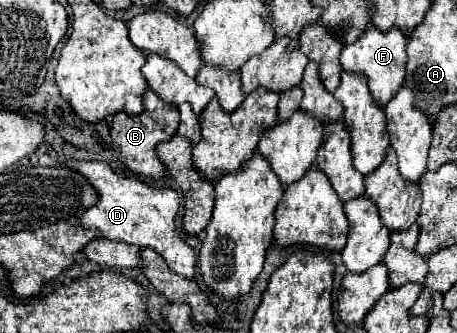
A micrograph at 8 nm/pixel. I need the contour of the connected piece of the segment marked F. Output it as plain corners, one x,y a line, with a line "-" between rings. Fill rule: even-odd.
368,24
364,34
356,42
344,46
342,56
340,56
342,68
348,70
348,72
362,72
362,74
366,74
368,76
368,88
370,88
374,100
380,106
386,106
386,102
394,98
396,90
400,90
400,86
404,82
406,64
408,64
406,42
408,40
406,40
404,32
400,32
398,26
392,26
388,32
380,32
376,26

